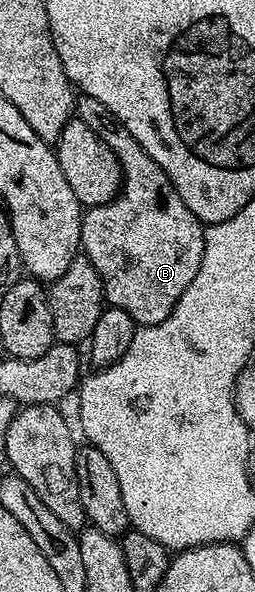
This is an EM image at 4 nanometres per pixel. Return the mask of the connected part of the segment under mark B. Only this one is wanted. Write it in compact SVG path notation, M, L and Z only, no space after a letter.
M85 94L76 101L75 114L94 134L101 136L105 144L109 144L113 156L117 156L123 169L123 185L117 197L100 206L84 209L79 237L82 257L88 258L93 268L97 268L97 276L101 276L103 281L103 297L107 306L116 306L129 312L139 326L161 324L161 320L171 315L185 288L193 284L197 268L201 268L201 256L205 252L204 223L193 216L189 208L185 208L185 200L181 200L169 176L161 172L161 164L157 164L157 160L153 160L153 156L149 156L149 152L145 152L145 148L141 148L133 136L129 136L129 128L125 128L125 124L121 124L121 120L117 120L117 116L105 108L105 104Z

